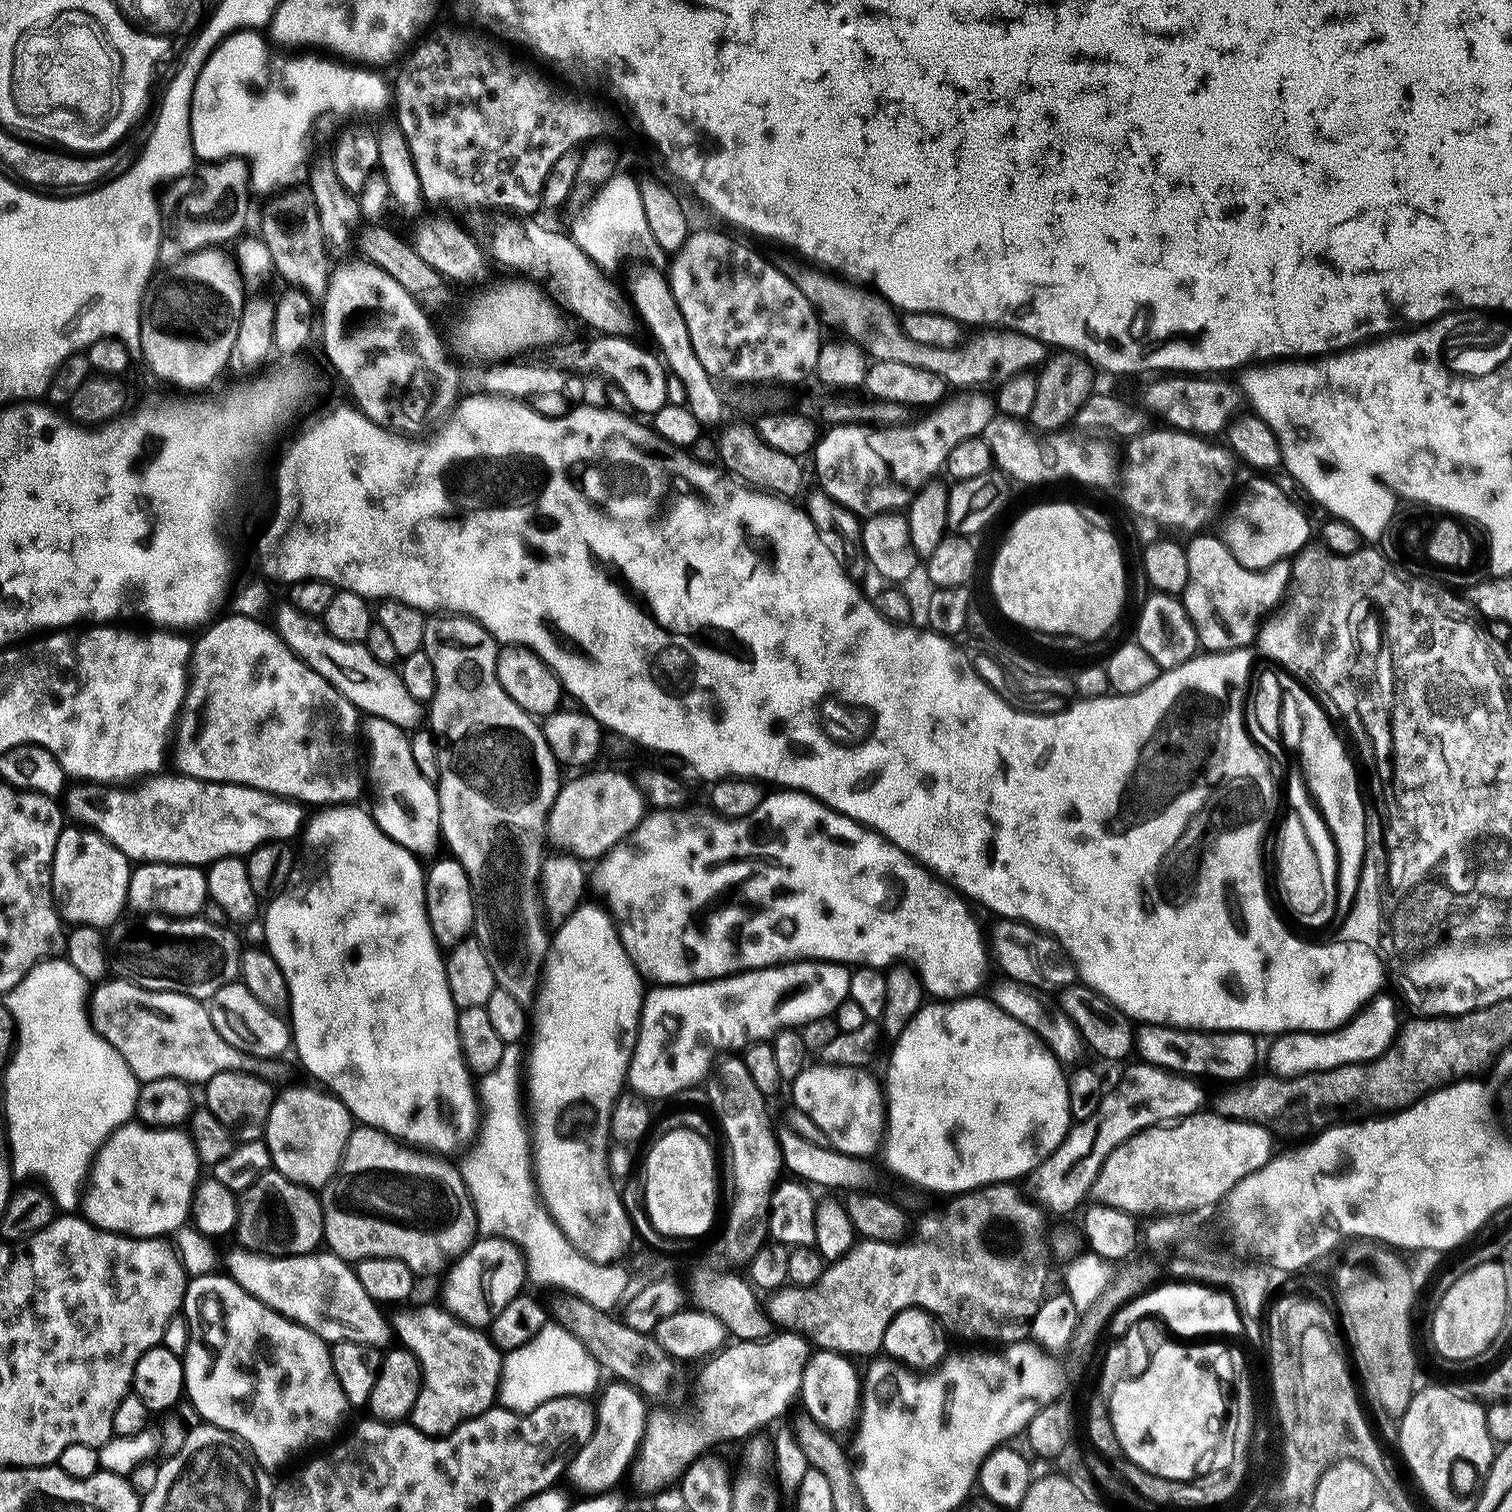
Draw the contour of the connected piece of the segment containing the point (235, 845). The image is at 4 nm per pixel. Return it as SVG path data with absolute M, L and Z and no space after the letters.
M183 774L164 775L149 775L128 786L133 788L113 786L108 782L73 783L76 785L73 788L71 785L66 792L67 815L71 819L73 816L77 825L87 826L104 837L129 861L193 866L207 866L215 860L221 860L223 856L243 857L259 844L267 844L270 840L291 841L291 836L301 831L306 818L306 812L303 812L305 809L297 801L273 796L271 792L259 792L257 788L247 788L245 784L215 784L212 780L195 780Z

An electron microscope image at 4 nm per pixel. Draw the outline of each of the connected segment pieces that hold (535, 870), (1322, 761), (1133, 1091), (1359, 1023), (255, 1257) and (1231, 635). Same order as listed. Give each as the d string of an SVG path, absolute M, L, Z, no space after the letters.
M432 614L426 619L426 630L424 631L423 652L430 658L434 665L434 678L436 679L436 689L430 701L430 720L432 716L431 731L437 741L442 745L442 755L440 758L440 778L438 781L438 791L440 793L440 833L446 843L451 855L464 867L464 872L468 876L468 881L472 887L472 896L476 900L476 922L474 925L475 939L479 940L482 950L486 950L486 959L490 961L490 970L494 970L494 978L497 985L504 988L510 994L518 998L518 1002L528 1006L533 1003L538 991L538 985L544 967L544 957L548 954L550 943L549 933L544 933L546 929L545 921L542 919L542 910L538 901L538 881L540 879L540 869L546 853L543 848L546 842L546 829L548 827L548 812L554 806L556 795L560 793L562 783L561 765L556 763L554 754L544 737L544 729L538 723L537 717L531 716L506 690L502 690L502 682L498 682L498 670L496 669L496 653L498 651L498 641L487 632L476 620L463 614Z
M1288 670L1277 671L1275 675L1285 697L1296 703L1296 712L1300 715L1300 768L1304 771L1303 787L1312 803L1320 809L1320 817L1326 822L1328 833L1333 836L1336 830L1340 830L1340 820L1370 820L1359 790L1352 788L1356 784L1356 776L1352 773L1352 760L1348 757L1331 718Z
M1136 1062L1112 1089L1109 1087L1103 1093L1094 1114L1085 1120L1075 1121L1064 1141L1028 1173L1027 1195L1045 1213L1074 1211L1084 1196L1086 1200L1098 1170L1119 1144L1142 1130L1164 1126L1201 1111L1200 1088L1193 1082L1193 1079L1181 1078L1163 1068Z
M1380 994L1341 1028L1330 1032L1282 1032L1268 1048L1267 1071L1277 1078L1305 1076L1311 1072L1334 1070L1347 1064L1364 1064L1384 1053L1398 1031L1396 1004Z
M233 1247L233 1252L228 1256L227 1275L238 1282L254 1298L258 1298L266 1306L283 1314L288 1320L300 1324L311 1330L315 1336L325 1342L349 1340L355 1344L369 1346L379 1345L380 1327L385 1327L386 1316L379 1312L377 1301L362 1290L362 1282L358 1282L353 1265L347 1260L333 1256L327 1250L317 1250L307 1256L261 1256L256 1252L246 1252L243 1248Z
M1204 534L1193 535L1196 537L1186 544L1186 563L1190 565L1190 578L1182 597L1184 609L1196 631L1199 647L1208 652L1248 648L1251 640L1253 643L1257 639L1262 617L1283 597L1288 579L1292 577L1291 563L1279 560L1269 568L1247 568L1236 561L1234 554L1230 554L1219 535L1200 535Z

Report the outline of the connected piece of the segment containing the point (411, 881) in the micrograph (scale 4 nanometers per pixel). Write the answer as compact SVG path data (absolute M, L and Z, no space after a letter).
M351 803L347 804L337 804L335 806L324 806L319 810L313 811L316 812L307 817L306 823L302 828L302 837L304 836L304 844L306 847L312 851L312 856L316 860L321 860L324 865L316 864L313 868L308 868L304 872L304 876L308 880L312 880L308 885L303 888L302 885L293 883L291 886L284 889L283 892L278 896L273 896L271 900L267 901L265 910L262 912L262 920L264 916L264 940L266 943L266 951L272 955L274 962L278 962L278 966L282 970L282 974L286 978L286 986L288 987L288 1002L290 1005L290 1040L294 1045L294 1052L300 1055L300 1060L304 1063L305 1068L318 1080L321 1080L322 1083L330 1092L331 1095L335 1096L336 1099L343 1102L348 1111L352 1113L353 1117L361 1125L378 1128L382 1132L387 1132L389 1136L394 1136L402 1142L409 1142L415 1145L418 1145L421 1149L424 1150L435 1150L440 1154L448 1154L448 1151L459 1142L460 1136L464 1136L468 1131L471 1133L474 1128L474 1121L476 1118L476 1096L474 1093L474 1080L470 1075L468 1070L468 1065L464 1063L464 1055L460 1049L460 1039L458 1038L458 1026L456 1025L456 1018L458 1015L458 1009L456 1003L452 1001L452 995L450 994L450 986L448 985L448 970L446 967L445 957L442 955L442 949L439 944L437 944L434 934L430 930L430 922L428 921L428 911L424 905L424 882L426 879L425 869L422 867L420 869L421 861L417 859L413 853L409 852L408 849L403 848L400 844L395 844L390 837L381 830L379 826L376 825L376 821L373 820L371 811L365 810L364 812L360 806L353 806Z

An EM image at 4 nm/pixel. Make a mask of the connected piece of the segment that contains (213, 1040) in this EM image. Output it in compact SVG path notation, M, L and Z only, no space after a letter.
M123 978L115 979L95 985L90 996L90 1015L96 1031L122 1054L137 1081L169 1076L200 1086L214 1078L214 1074L248 1072L276 1086L285 1083L288 1068L283 1059L251 1056L230 1046L230 1042L218 1034L211 1011L201 1001L181 992L155 992L129 984Z

